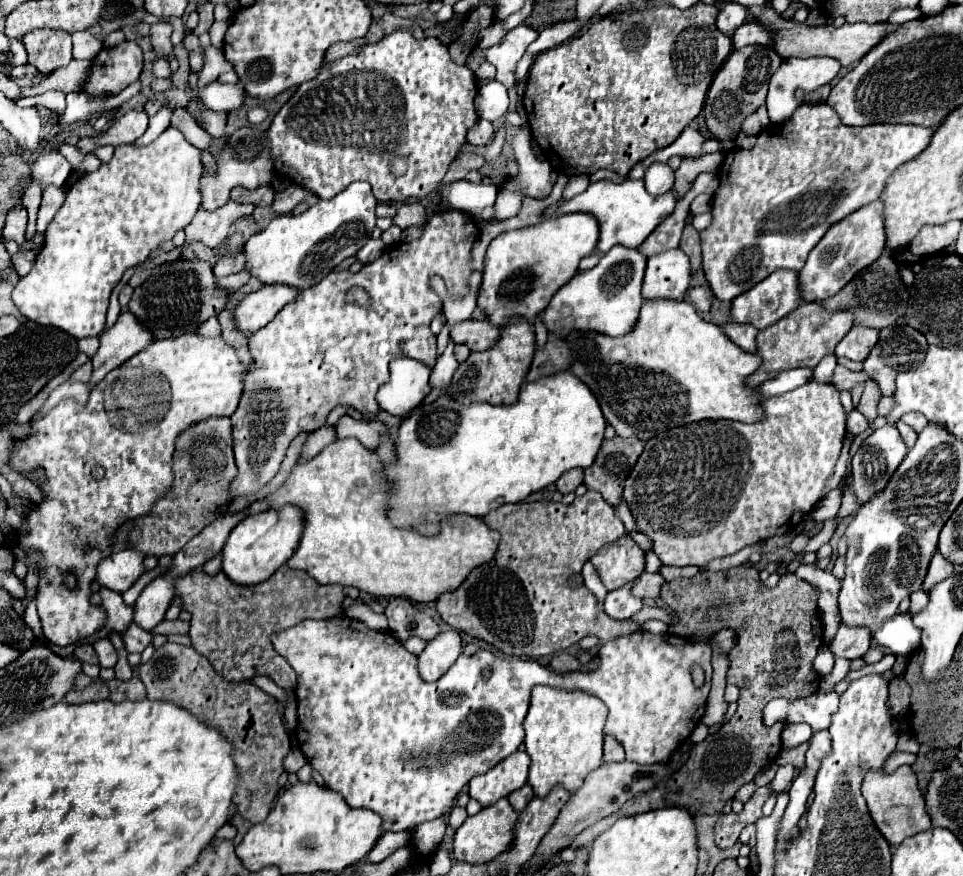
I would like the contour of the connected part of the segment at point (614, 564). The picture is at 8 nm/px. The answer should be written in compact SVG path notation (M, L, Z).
M624 534L616 542L604 546L590 562L596 566L604 586L616 590L644 572L646 554L628 534Z

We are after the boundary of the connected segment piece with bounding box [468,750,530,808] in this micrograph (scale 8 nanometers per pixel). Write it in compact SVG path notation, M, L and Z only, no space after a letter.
M516 750L486 774L470 780L470 798L478 800L482 808L496 804L500 798L506 798L510 792L522 788L528 782L528 768L530 756Z

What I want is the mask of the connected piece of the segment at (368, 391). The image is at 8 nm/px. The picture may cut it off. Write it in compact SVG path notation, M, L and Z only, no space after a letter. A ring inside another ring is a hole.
M438 212L436 216L432 216L432 220L428 220L426 230L424 230L424 234L422 234L418 240L412 240L412 242L408 242L408 244L406 244L406 242L394 244L394 248L388 248L378 260L364 264L362 270L356 272L356 274L348 272L348 270L330 272L318 286L300 292L300 296L296 296L294 302L286 304L266 328L258 330L256 334L252 334L252 336L248 338L248 348L250 348L250 356L252 356L252 362L254 362L254 364L248 368L248 372L246 372L246 376L244 376L244 392L242 392L242 398L240 398L240 404L238 404L236 412L234 412L232 418L230 418L230 420L232 420L232 438L234 438L234 456L236 456L238 468L240 468L240 474L238 474L238 478L232 482L232 488L230 488L230 494L232 494L234 498L236 498L238 494L240 494L240 496L252 494L252 492L260 490L264 484L268 484L268 482L278 474L280 464L282 464L282 460L284 460L284 456L286 456L286 450L288 450L290 442L292 442L298 434L308 434L308 432L314 432L314 430L322 428L322 426L326 424L328 414L330 414L336 406L352 406L352 408L356 408L358 412L362 412L364 416L376 414L376 412L378 412L378 404L376 404L376 398L374 398L374 396L376 396L378 388L380 388L382 384L386 384L386 380L390 380L388 364L390 364L392 358L396 358L396 356L416 356L416 360L420 360L420 362L424 362L426 366L434 368L438 354L436 354L436 334L432 334L430 322L432 322L432 318L440 312L442 300L440 300L438 294L432 290L430 278L432 278L432 276L442 276L442 280L444 280L444 284L446 284L446 288L448 288L450 294L464 294L464 292L466 292L464 280L466 280L466 276L468 276L468 270L470 270L470 250L472 250L472 244L476 242L476 238L478 238L478 228L476 228L476 224L474 224L468 216L464 216L462 212ZM354 286L364 288L364 292L370 296L370 304L368 304L366 308L360 308L360 306L354 306L352 302L348 302L346 294L348 294L348 290L354 288Z

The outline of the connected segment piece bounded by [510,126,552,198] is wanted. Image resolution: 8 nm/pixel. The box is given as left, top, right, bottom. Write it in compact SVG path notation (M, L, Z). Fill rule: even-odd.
M522 126L512 142L514 156L518 162L518 174L510 178L516 188L530 198L548 198L552 192L552 166L546 160L538 160L530 144L530 130Z

